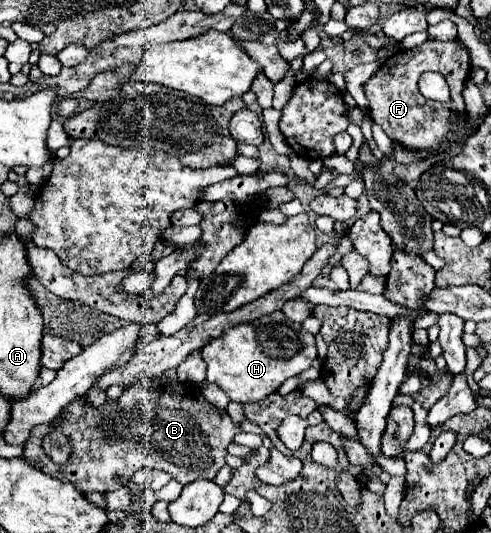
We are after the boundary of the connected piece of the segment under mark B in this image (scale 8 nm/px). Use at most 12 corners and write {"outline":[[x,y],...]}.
{"outline":[[141,384],[101,408],[73,400],[65,464],[25,462],[79,492],[113,492],[139,468],[215,480],[241,428],[197,410],[199,388]]}

